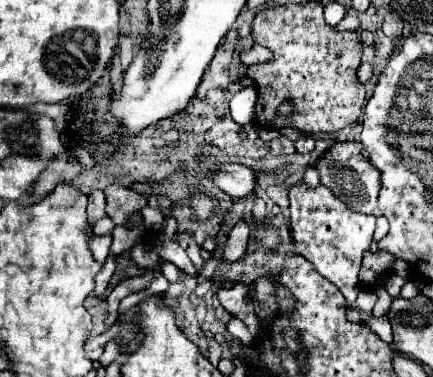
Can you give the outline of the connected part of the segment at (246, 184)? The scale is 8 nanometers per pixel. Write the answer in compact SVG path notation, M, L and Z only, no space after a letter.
M234 163L222 165L214 179L216 185L234 199L250 195L258 185L258 173L254 169L244 165L234 165Z

